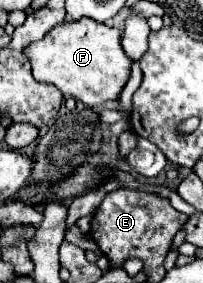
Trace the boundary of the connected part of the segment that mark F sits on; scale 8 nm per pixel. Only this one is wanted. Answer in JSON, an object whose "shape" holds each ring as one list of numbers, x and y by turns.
{"shape":[[91,18,57,24,39,42,31,42,25,48,25,56,33,66,35,80,57,86,65,98,81,100,89,108,119,98,131,72,131,60,121,48,119,30]]}

